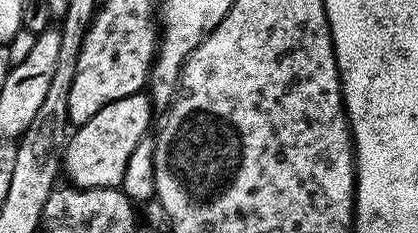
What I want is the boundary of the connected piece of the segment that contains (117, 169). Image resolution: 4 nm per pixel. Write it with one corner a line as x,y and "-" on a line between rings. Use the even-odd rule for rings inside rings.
146,92
134,93
109,107
101,107
89,123
78,126
68,136
67,145
63,148
62,172
67,173
66,180
77,189
113,189
122,186
125,167
129,155
148,136
147,128
151,125
153,106

